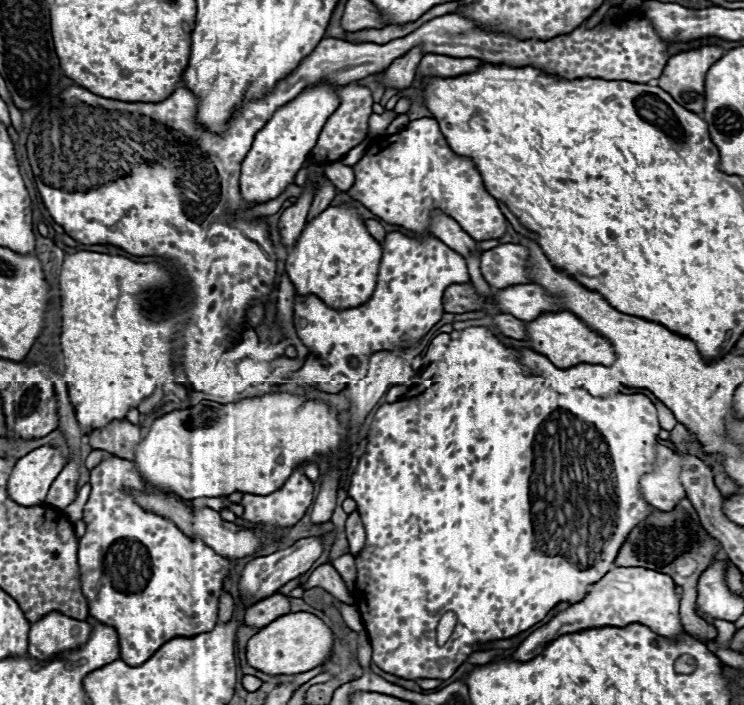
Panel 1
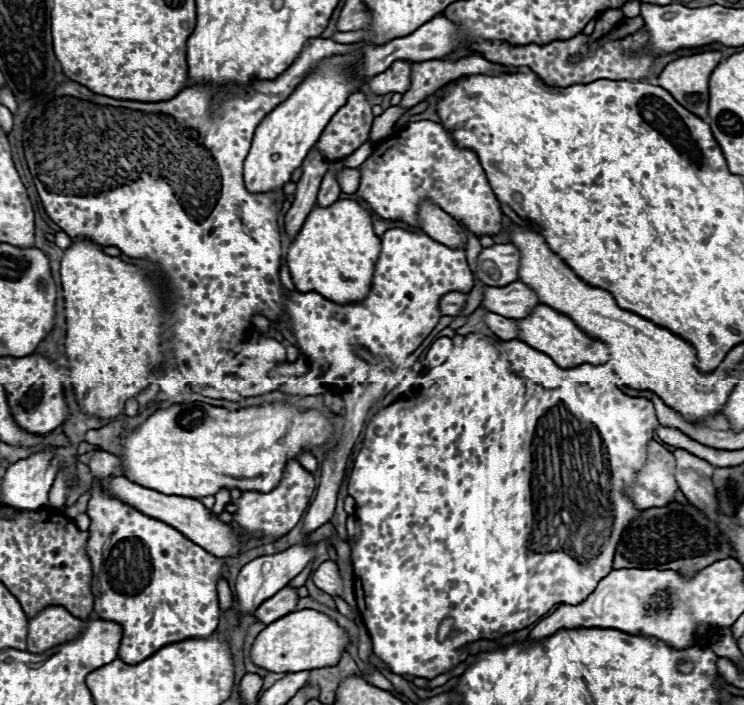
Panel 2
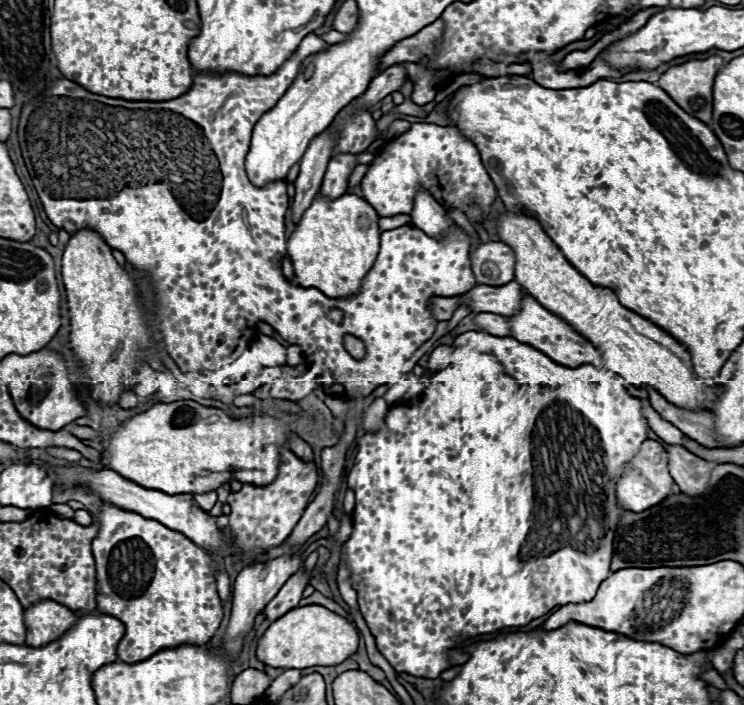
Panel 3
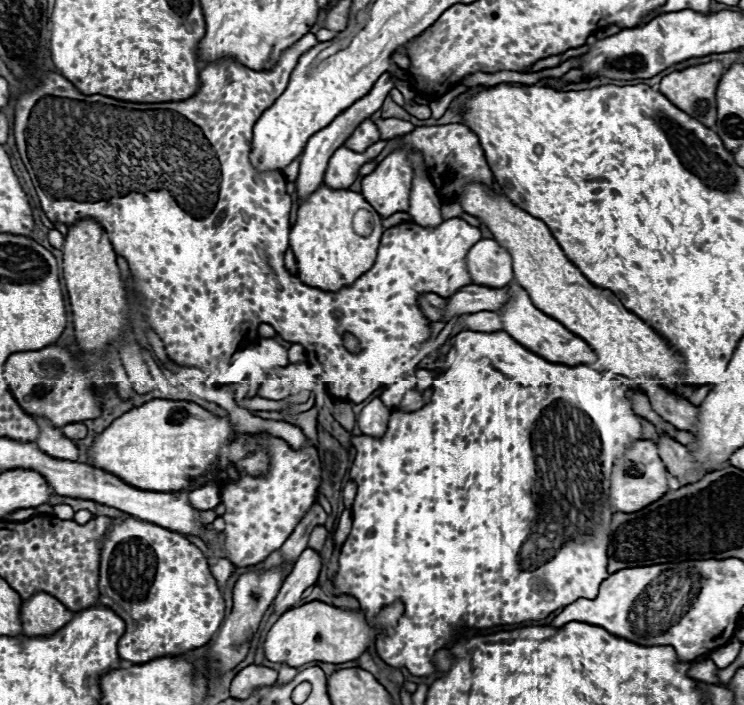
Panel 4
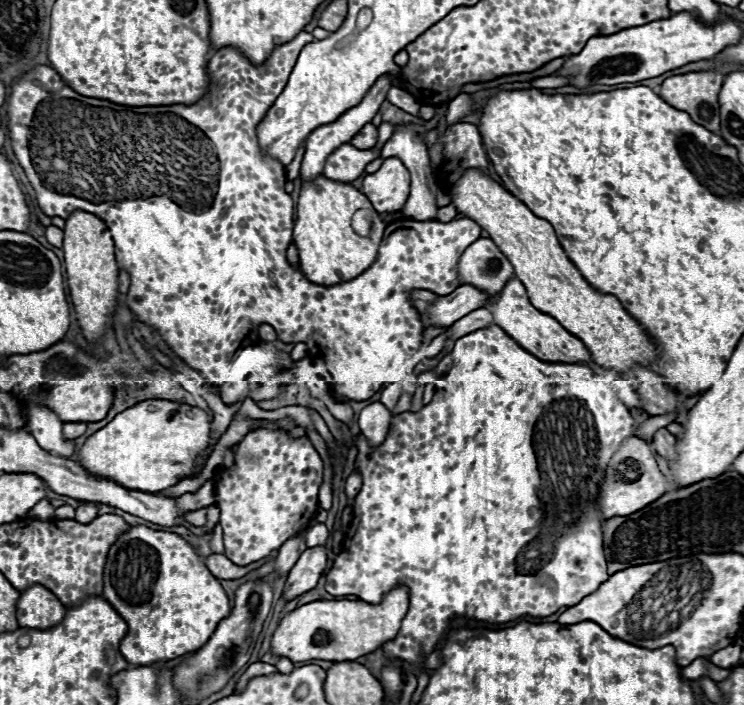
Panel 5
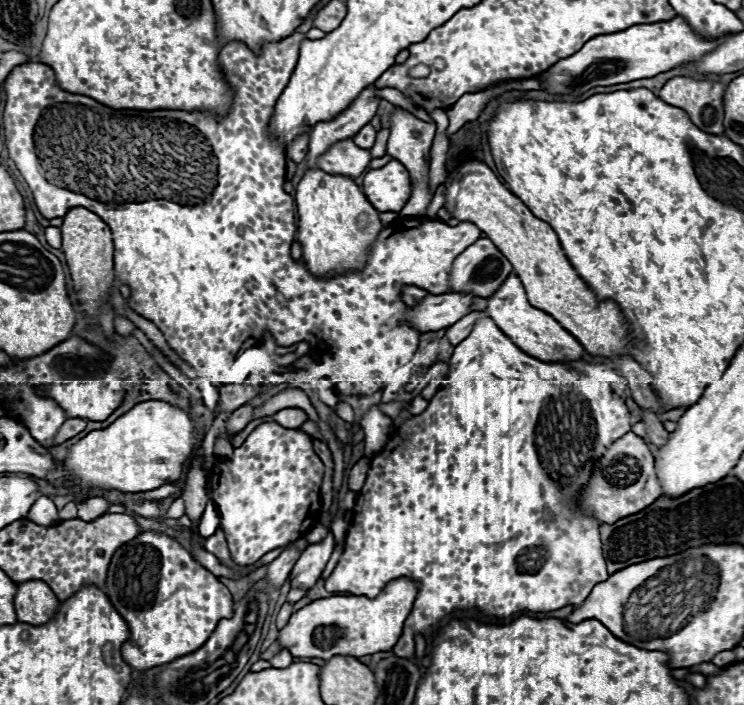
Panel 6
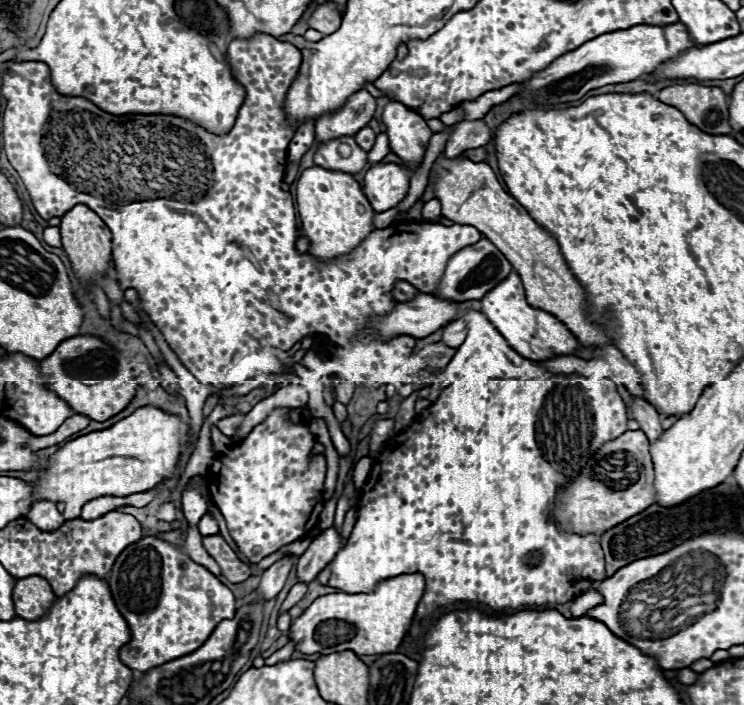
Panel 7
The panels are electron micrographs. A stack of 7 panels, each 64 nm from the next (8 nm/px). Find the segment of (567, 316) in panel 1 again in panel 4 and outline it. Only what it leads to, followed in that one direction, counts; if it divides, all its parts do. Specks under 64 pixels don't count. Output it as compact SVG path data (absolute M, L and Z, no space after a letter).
M510 284L508 286L508 300L504 302L504 306L498 310L504 330L518 342L524 344L524 348L536 352L538 356L544 356L546 360L552 360L556 364L566 364L566 366L578 366L578 364L594 364L596 362L596 354L592 352L592 348L578 338L576 334L572 334L570 330L566 330L558 320L550 318L548 314L540 312L528 298L526 290L520 284Z

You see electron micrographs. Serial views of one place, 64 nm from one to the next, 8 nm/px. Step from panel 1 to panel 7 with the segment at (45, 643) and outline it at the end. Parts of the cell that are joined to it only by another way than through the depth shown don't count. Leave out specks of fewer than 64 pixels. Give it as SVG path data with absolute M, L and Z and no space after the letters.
M28 576L28 578L16 580L16 586L14 586L16 616L26 620L38 620L48 612L54 600L56 600L56 594L52 592L50 584L44 578Z

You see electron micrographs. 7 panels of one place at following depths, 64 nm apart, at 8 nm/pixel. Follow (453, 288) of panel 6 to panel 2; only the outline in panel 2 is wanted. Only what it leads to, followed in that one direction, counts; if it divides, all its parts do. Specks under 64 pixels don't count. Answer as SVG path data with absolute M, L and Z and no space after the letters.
M492 244L482 248L476 260L476 276L486 286L504 286L518 280L520 252L514 244Z

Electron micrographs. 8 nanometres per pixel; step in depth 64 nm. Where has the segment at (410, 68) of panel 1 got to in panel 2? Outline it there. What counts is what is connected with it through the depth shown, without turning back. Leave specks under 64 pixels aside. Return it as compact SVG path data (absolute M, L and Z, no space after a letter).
M398 60L386 72L370 78L370 82L368 82L370 94L376 94L376 96L384 96L390 92L404 94L410 86L410 66L412 66L412 62Z

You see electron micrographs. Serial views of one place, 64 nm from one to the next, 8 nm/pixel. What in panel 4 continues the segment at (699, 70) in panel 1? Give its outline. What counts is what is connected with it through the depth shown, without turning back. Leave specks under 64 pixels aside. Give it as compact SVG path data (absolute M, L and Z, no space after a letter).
M720 62L690 66L662 78L660 92L694 120L712 128L716 124L716 88L724 74Z

